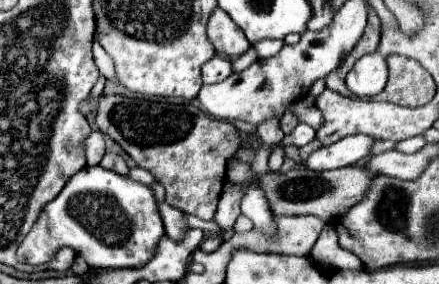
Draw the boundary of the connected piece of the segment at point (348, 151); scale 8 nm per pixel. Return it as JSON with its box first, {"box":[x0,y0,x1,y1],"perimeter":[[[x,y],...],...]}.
{"box":[306,135,376,171],"perimeter":[[[350,135],[348,139],[340,139],[334,145],[320,147],[306,159],[306,167],[312,171],[328,171],[340,169],[358,163],[366,157],[376,141],[368,139],[368,135]]]}

